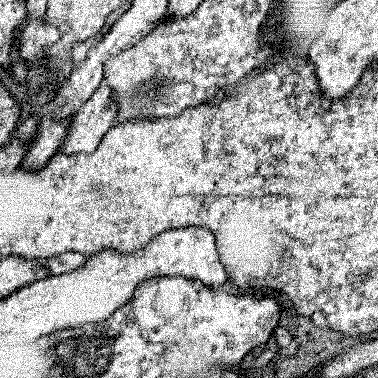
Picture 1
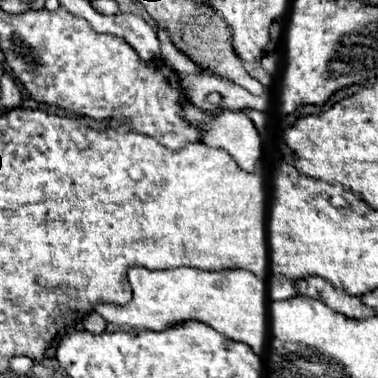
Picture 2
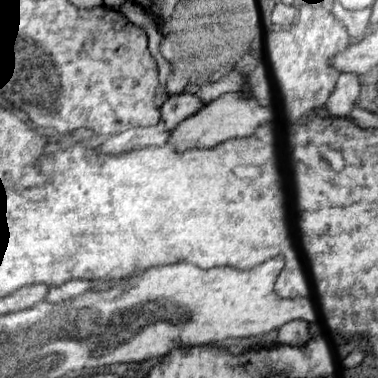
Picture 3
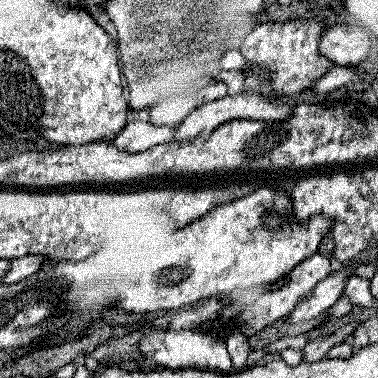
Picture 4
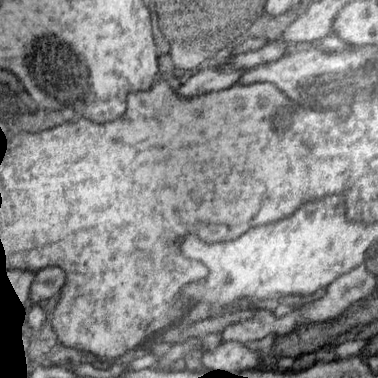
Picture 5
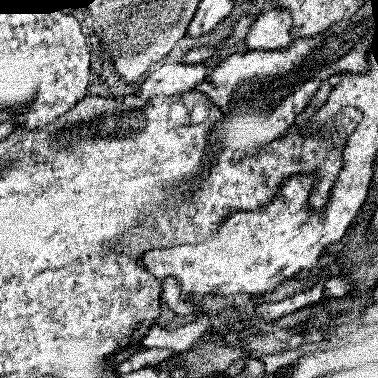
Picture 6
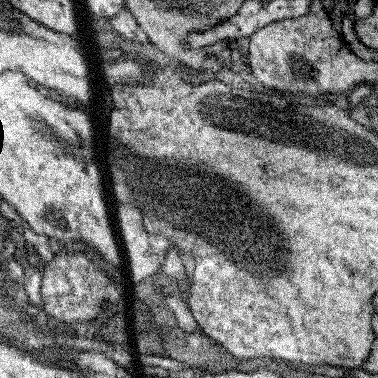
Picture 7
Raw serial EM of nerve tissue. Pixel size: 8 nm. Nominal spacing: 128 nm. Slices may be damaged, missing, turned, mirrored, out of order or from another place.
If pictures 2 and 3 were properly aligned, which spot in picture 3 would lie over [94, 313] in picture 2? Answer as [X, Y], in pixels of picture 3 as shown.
[301, 317]

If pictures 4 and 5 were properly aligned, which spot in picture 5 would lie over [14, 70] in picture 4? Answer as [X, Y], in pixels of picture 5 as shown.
[48, 44]

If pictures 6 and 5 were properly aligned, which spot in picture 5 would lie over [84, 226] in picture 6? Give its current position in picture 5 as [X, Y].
[143, 207]

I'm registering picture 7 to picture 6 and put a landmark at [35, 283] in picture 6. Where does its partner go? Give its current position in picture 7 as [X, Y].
[316, 272]

